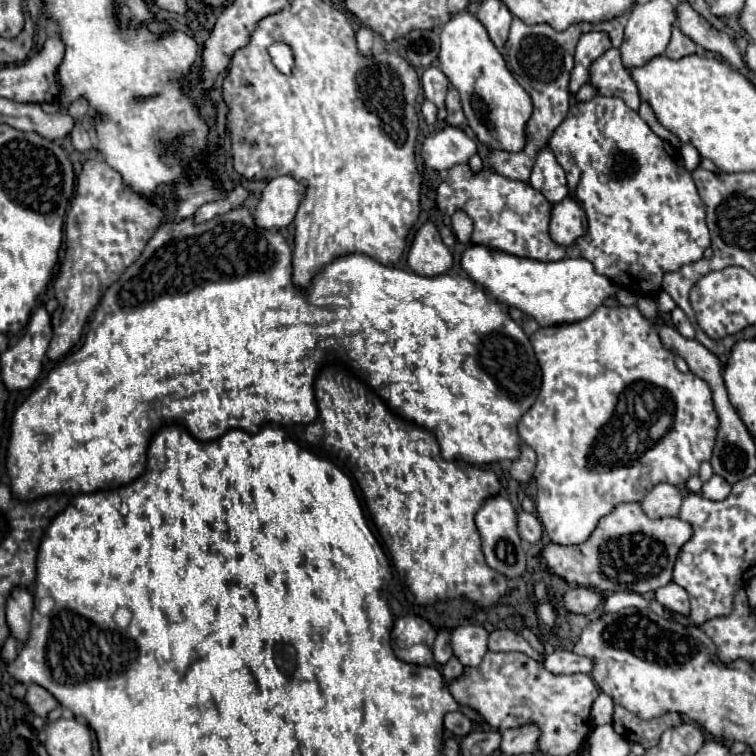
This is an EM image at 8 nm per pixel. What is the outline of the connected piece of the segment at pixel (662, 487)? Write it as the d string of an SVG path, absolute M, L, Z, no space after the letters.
M659 484L647 498L643 498L641 508L649 518L665 518L665 516L679 516L681 510L681 490L671 484Z

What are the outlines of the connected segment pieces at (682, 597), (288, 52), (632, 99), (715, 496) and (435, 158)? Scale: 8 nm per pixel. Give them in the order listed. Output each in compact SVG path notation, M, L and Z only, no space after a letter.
M669 582L669 584L661 586L659 590L655 590L655 598L659 604L665 606L665 610L669 610L673 614L681 614L681 616L689 614L689 596L675 582Z
M275 42L269 46L269 56L271 56L271 62L275 64L277 70L281 70L283 74L291 74L293 72L293 50L291 46L287 46L285 42Z
M617 48L607 50L591 64L591 84L599 88L599 94L623 98L623 102L627 102L631 110L639 112L641 100L637 94L637 86L629 70L623 66L621 52Z
M717 474L711 476L711 480L707 480L701 488L701 494L709 500L723 500L727 498L727 494L731 492L731 484L727 484L723 478L719 478Z
M445 126L427 136L421 148L421 158L433 170L449 170L455 164L467 164L477 152L477 144L457 126Z

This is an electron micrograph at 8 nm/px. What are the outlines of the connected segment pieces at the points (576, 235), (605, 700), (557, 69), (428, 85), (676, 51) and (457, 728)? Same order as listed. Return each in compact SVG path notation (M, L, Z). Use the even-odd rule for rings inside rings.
M565 198L563 202L553 206L549 234L559 246L575 244L587 232L587 216L583 208L573 198Z
M599 694L597 700L593 702L593 710L591 710L591 718L595 724L603 724L603 722L611 722L611 714L613 714L613 698L607 694Z
M513 18L509 40L505 46L507 64L509 64L509 70L513 72L515 80L531 94L535 110L527 124L527 144L525 144L523 152L509 154L503 150L493 150L489 154L489 164L499 174L521 180L521 182L529 182L531 168L535 164L539 150L549 144L555 128L565 120L565 116L569 112L567 82L569 82L569 72L573 70L573 50L575 50L579 36L589 30L593 30L593 24L589 24L589 22L579 22L579 24L569 26L563 32L557 32L547 24L529 26L529 24L521 22L519 18Z
M433 66L427 68L421 76L421 86L423 86L423 94L427 100L431 100L437 108L445 106L445 94L447 94L449 80L439 68L433 68Z
M675 26L675 28L673 28L671 42L669 42L667 50L665 50L665 56L669 56L669 58L683 58L683 56L687 56L687 54L695 54L695 50L697 50L697 44L695 44L691 38L687 38L687 36Z
M461 710L449 712L449 714L445 716L445 728L447 728L449 732L453 732L455 736L463 738L463 736L467 736L467 734L471 732L471 720L469 720Z

